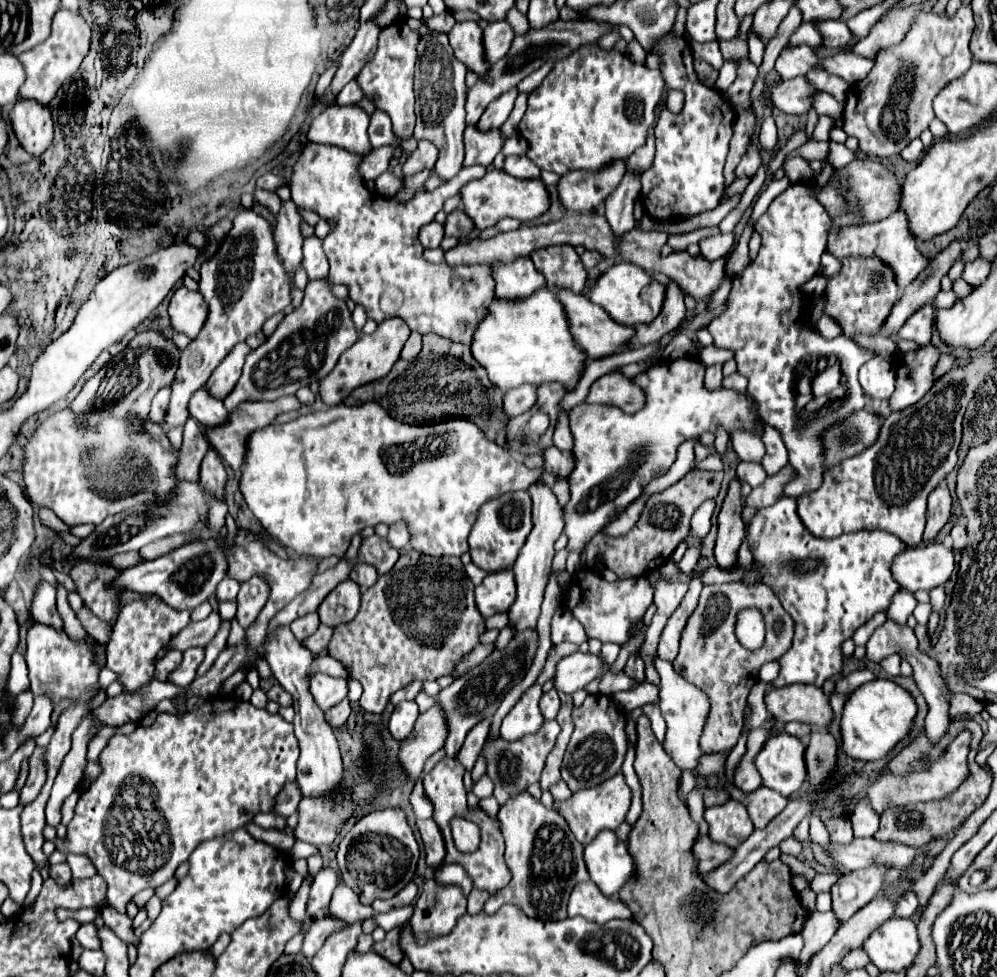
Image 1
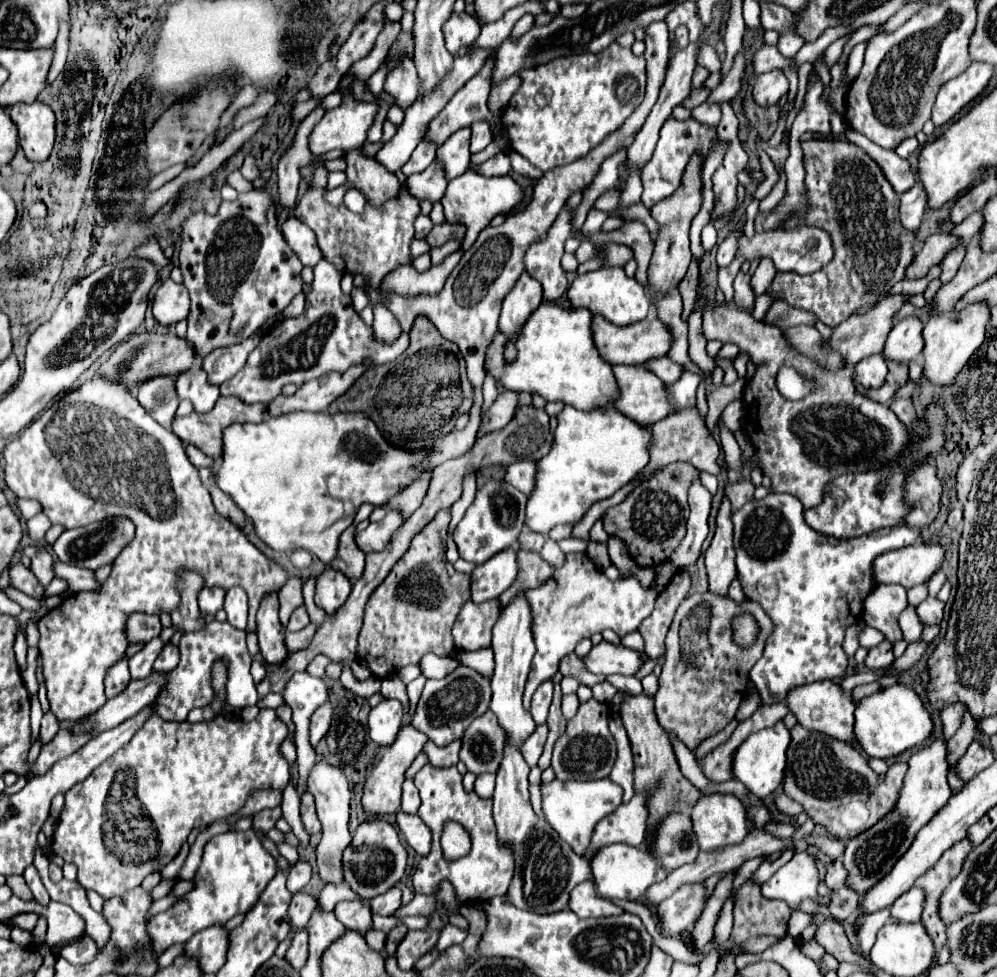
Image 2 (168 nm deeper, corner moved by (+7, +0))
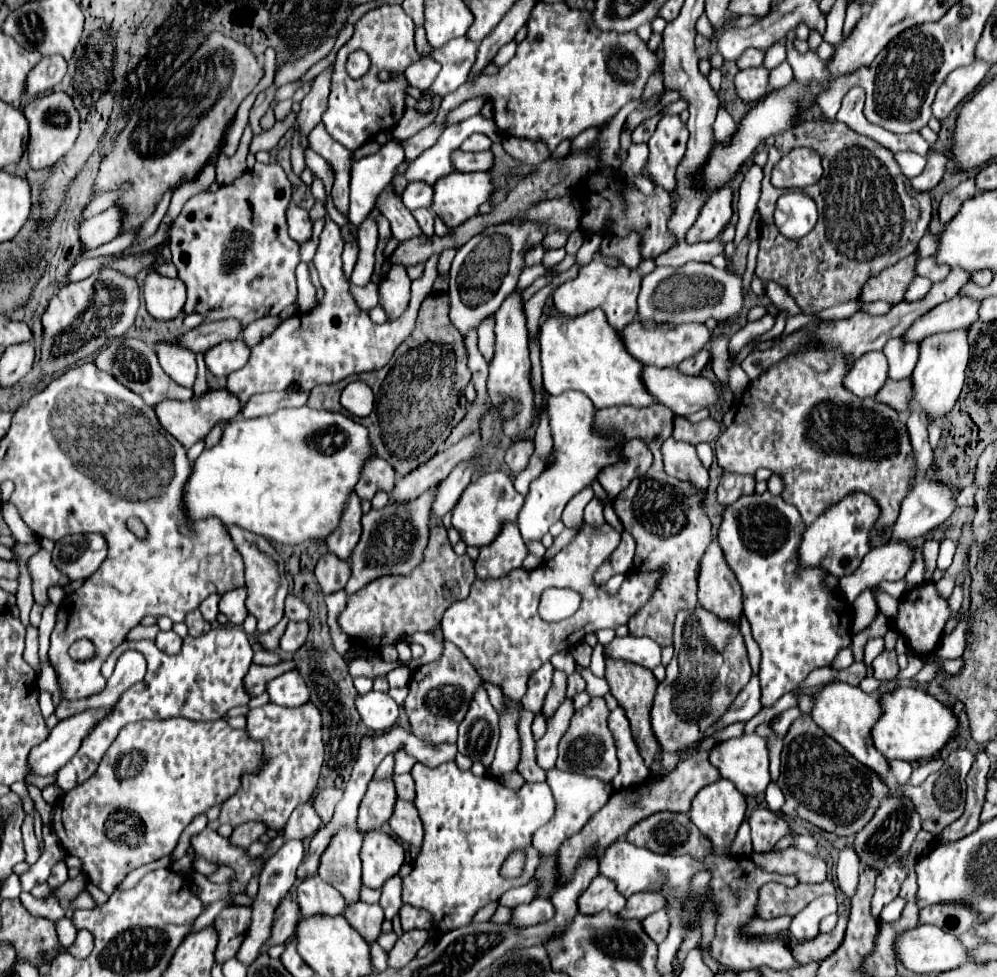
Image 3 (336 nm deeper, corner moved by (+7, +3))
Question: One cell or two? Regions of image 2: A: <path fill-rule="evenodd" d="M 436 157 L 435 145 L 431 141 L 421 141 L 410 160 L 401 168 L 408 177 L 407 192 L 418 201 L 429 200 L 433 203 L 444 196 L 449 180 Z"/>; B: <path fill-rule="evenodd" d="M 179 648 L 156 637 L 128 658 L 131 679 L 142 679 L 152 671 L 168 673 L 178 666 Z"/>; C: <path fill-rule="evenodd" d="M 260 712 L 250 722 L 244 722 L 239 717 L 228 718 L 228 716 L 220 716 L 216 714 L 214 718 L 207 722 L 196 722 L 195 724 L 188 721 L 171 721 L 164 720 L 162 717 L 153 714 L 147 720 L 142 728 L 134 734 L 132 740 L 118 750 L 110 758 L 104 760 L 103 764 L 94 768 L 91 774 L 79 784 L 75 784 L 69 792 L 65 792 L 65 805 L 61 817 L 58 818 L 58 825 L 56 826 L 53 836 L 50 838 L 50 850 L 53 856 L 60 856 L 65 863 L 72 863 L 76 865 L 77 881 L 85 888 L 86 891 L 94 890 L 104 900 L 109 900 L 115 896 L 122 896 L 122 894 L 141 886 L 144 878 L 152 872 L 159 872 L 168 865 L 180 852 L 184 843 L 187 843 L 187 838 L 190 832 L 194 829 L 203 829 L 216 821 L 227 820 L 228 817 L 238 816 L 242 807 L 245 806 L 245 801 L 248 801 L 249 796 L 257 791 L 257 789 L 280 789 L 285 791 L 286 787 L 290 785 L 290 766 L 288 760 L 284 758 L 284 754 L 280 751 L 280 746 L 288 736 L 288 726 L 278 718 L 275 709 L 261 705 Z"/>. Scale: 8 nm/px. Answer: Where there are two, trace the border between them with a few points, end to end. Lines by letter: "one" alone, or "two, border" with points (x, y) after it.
A: two, border (435, 157), (421, 171), (408, 177)
B: two, border (166, 643), (153, 661), (153, 670)
C: one

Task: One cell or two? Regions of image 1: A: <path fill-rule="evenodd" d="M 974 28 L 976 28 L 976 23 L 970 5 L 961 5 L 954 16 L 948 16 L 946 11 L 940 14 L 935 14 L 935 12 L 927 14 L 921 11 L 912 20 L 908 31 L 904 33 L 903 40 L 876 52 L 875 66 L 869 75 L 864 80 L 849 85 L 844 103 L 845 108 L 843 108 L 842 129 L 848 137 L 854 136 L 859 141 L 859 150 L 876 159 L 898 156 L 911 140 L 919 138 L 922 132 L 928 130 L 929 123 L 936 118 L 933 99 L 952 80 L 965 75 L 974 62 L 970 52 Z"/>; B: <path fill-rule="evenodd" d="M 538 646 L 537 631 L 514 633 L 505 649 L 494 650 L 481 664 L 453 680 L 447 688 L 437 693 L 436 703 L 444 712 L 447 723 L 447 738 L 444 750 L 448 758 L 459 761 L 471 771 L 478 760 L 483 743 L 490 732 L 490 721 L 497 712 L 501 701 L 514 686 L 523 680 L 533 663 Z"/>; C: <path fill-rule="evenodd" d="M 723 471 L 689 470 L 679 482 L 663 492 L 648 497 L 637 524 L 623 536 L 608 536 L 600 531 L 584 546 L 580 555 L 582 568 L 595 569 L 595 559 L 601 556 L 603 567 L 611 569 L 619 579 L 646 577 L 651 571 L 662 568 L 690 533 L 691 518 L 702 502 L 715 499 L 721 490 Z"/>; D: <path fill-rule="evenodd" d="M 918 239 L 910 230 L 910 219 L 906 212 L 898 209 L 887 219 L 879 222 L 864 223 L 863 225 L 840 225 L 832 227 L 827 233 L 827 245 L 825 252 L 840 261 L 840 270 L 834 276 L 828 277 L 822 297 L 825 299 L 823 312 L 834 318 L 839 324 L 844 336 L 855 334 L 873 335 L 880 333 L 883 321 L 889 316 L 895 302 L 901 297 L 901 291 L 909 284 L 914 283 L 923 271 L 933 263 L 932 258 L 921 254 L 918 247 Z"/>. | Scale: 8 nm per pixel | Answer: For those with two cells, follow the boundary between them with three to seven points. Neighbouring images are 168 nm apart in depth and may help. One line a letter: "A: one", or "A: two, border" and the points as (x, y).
A: one
B: two, border (489, 721), (485, 717), (482, 718), (466, 734), (454, 757)
C: one
D: two, border (839, 260), (856, 254), (878, 256), (893, 270), (900, 291)

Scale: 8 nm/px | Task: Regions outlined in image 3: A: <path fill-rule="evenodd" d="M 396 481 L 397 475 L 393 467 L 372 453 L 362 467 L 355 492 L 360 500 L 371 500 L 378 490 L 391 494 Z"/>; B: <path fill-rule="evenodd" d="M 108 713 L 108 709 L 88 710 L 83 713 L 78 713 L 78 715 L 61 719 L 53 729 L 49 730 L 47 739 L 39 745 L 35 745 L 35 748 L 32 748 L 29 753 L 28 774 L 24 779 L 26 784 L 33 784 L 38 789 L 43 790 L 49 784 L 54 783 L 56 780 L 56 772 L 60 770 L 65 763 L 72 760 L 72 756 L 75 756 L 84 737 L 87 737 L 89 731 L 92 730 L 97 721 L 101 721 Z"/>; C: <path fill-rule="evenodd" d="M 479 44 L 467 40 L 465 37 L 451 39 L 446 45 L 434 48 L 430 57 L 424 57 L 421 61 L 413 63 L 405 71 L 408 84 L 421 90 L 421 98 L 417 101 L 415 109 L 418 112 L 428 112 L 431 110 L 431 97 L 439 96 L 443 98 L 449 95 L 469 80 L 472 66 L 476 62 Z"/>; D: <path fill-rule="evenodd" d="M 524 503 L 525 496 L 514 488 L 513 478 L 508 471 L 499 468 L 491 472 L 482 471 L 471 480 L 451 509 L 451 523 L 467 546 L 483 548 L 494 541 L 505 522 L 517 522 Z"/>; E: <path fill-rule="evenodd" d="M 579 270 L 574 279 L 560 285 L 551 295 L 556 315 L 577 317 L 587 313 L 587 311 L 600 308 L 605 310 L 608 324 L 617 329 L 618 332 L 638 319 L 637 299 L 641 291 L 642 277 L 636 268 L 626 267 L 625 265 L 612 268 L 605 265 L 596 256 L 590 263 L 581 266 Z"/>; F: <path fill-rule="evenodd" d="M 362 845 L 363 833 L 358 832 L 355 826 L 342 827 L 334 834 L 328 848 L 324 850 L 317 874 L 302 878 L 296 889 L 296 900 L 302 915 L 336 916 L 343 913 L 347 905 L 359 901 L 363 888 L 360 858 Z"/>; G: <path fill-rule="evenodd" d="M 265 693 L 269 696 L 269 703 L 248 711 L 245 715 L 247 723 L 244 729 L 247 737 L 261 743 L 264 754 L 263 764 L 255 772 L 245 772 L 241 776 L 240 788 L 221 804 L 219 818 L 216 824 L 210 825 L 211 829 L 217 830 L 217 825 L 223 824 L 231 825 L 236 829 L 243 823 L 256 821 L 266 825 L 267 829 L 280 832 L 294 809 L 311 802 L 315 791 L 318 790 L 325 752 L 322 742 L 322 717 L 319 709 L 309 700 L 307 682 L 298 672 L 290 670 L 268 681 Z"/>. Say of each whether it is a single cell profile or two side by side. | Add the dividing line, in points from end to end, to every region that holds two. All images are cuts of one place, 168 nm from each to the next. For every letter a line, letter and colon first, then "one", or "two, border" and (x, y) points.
A: one
B: two, border (27, 775), (41, 776), (54, 775)
C: two, border (429, 57), (438, 63), (440, 70), (432, 84), (421, 91)
D: one
E: one
F: two, border (316, 874), (326, 880), (341, 894), (346, 905)
G: two, border (308, 699), (306, 702), (293, 707), (269, 703)

